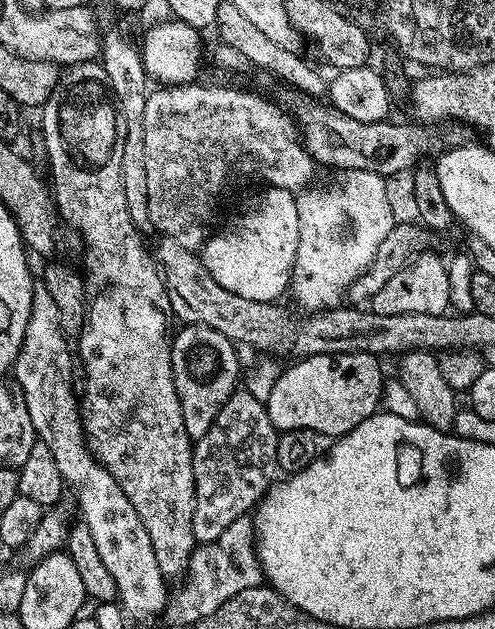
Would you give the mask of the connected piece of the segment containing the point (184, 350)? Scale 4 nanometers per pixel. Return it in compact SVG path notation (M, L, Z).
M182 325L182 330L178 332L177 335L173 334L171 338L171 348L170 348L170 368L173 373L173 382L175 384L175 392L179 396L179 408L183 408L183 424L187 428L187 436L191 439L202 438L207 436L209 430L214 429L217 417L221 414L221 409L225 406L225 401L233 394L233 389L238 389L239 386L239 367L237 364L237 353L233 347L233 342L229 337L223 336L220 329L216 325Z

